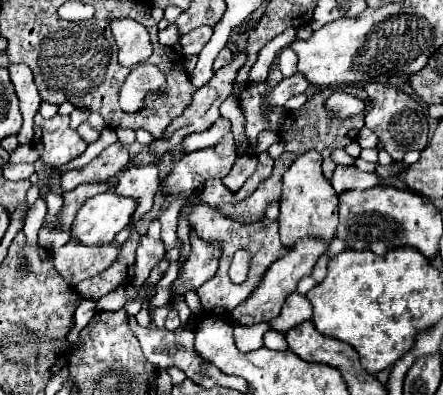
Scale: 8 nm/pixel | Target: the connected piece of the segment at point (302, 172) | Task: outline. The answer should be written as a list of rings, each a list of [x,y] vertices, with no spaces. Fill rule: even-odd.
[[[315,151],[303,153],[291,163],[283,175],[283,195],[279,201],[279,231],[281,243],[291,249],[303,237],[331,241],[337,229],[337,193],[321,175],[321,157]]]

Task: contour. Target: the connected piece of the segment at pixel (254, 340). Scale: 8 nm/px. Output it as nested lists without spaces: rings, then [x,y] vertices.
[[[255,323],[253,327],[243,327],[243,325],[235,325],[235,345],[241,351],[253,351],[263,347],[263,335],[269,331],[269,323]]]

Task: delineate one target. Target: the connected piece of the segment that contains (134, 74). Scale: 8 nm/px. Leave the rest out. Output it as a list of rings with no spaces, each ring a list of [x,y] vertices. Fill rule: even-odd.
[[[143,63],[131,69],[125,85],[119,93],[119,104],[125,113],[134,113],[143,109],[145,97],[150,92],[163,92],[167,87],[166,78],[155,65]]]

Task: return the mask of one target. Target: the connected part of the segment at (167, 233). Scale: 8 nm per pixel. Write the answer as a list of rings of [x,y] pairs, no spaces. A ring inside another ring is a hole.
[[[175,199],[161,215],[161,241],[165,249],[173,249],[177,245],[177,215],[179,215],[179,205],[183,205],[185,199]]]

